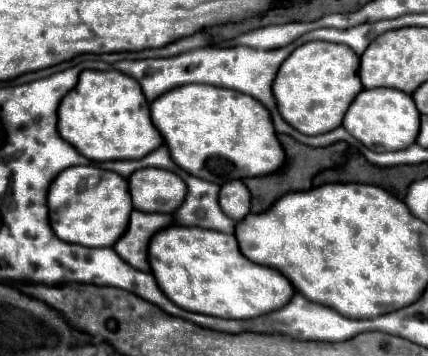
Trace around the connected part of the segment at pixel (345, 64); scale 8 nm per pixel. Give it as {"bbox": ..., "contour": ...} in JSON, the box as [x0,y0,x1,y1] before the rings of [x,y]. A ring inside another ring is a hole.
{"bbox":[274,42,364,136],"contour":[[[306,42],[298,46],[278,70],[274,80],[274,98],[284,120],[298,132],[316,136],[326,134],[342,126],[344,110],[352,104],[352,98],[364,90],[358,76],[360,58],[352,48],[332,42]]]}

